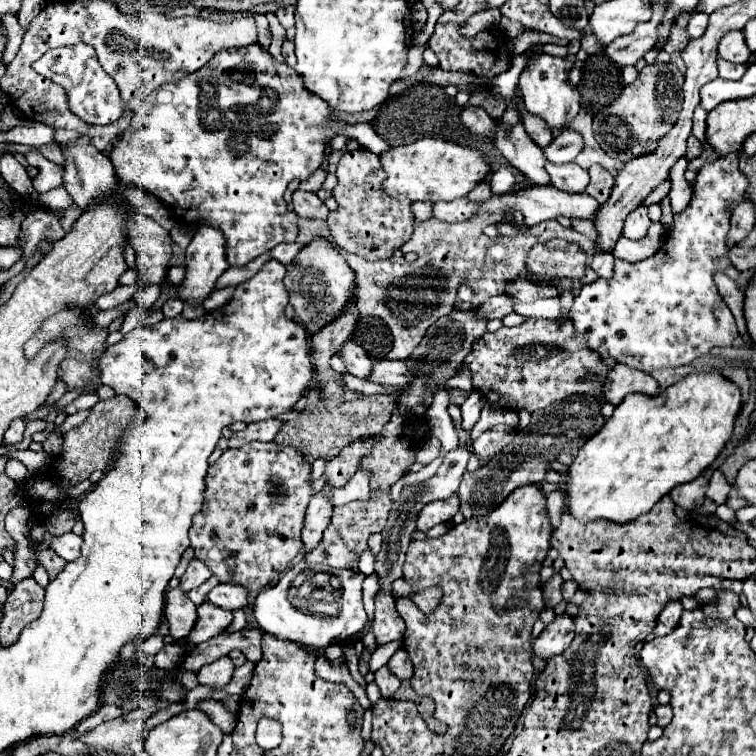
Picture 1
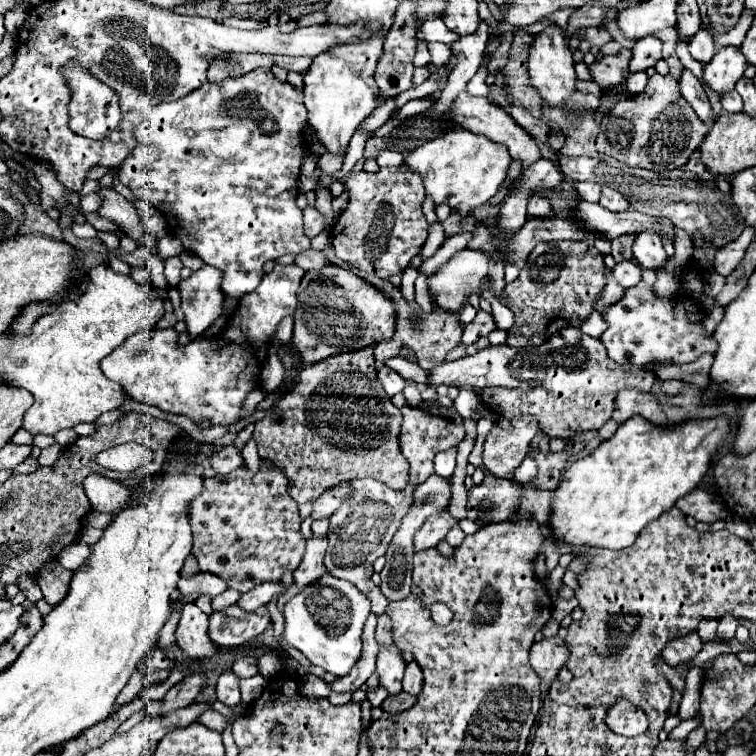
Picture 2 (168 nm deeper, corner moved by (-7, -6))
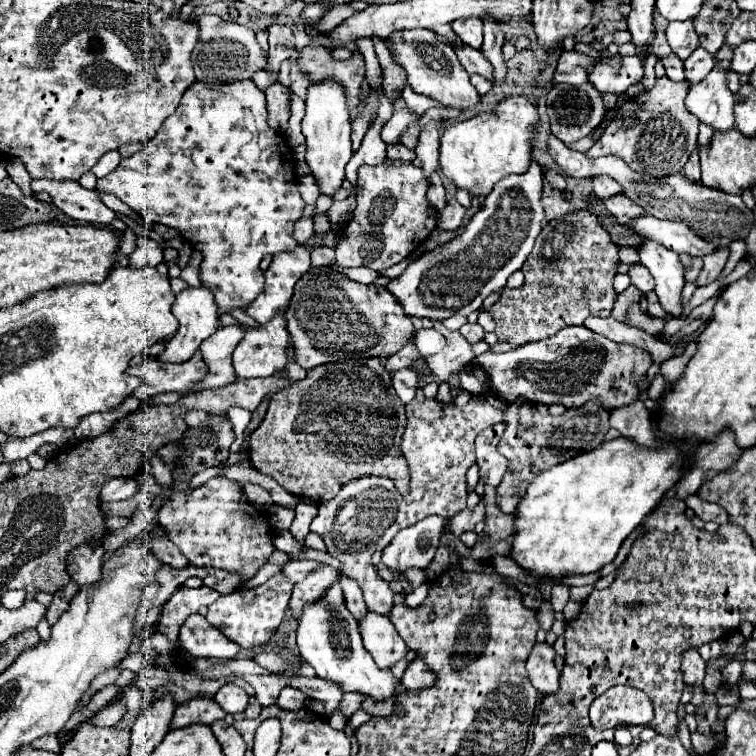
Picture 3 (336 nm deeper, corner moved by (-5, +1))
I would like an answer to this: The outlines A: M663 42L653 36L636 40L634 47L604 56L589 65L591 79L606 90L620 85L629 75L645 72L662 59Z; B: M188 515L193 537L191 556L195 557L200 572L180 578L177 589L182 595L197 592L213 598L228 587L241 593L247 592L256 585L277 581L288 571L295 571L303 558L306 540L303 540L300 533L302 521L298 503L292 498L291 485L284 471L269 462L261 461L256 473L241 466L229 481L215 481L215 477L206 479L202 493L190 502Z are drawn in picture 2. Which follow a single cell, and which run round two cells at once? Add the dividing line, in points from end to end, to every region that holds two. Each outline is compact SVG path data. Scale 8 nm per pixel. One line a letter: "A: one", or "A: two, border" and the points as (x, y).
A: two, border (630, 48), (631, 53), (627, 69), (623, 75), (625, 78)
B: two, border (200, 572), (208, 571), (216, 574), (228, 586)

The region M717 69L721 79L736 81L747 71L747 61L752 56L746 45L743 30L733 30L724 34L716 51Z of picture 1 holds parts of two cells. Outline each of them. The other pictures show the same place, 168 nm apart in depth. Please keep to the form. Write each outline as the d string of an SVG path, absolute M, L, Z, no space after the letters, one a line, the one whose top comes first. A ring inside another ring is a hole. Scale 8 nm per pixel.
M736 29L724 34L719 41L716 56L718 59L731 61L731 64L747 64L752 55L746 45L746 38L743 37L743 30Z
M716 60L719 77L721 79L736 81L744 76L747 71L747 64L731 64L731 61Z

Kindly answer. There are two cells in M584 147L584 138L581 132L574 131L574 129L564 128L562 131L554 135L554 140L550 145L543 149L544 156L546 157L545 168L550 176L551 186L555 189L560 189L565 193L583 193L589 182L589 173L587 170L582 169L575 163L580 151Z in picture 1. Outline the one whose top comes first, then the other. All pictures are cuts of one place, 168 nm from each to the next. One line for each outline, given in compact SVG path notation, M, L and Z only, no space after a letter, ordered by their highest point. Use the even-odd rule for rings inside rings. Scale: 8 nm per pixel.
M564 128L554 135L554 140L543 149L547 161L558 165L575 162L584 147L584 138L581 132Z
M546 161L545 168L550 176L551 186L555 189L572 194L585 192L589 182L589 173L575 162L558 165Z

